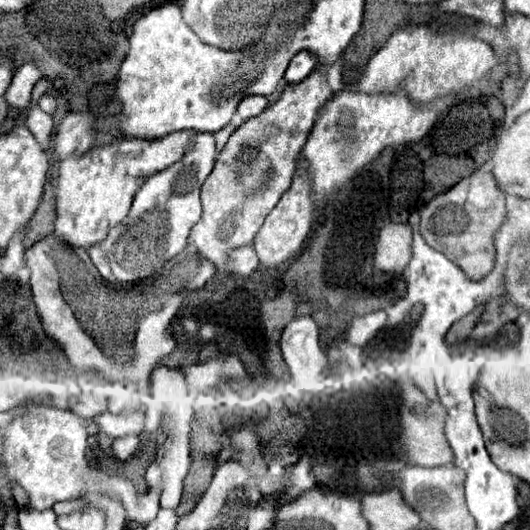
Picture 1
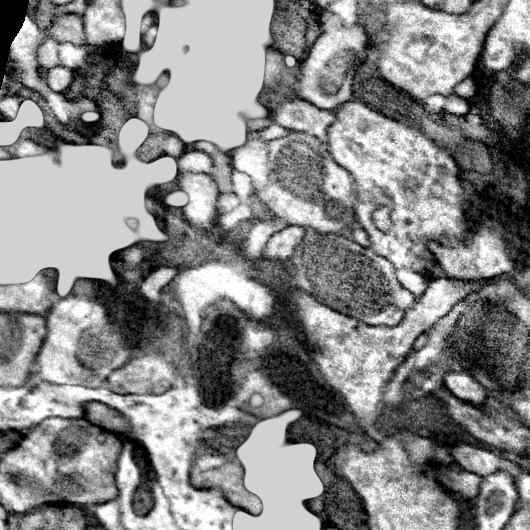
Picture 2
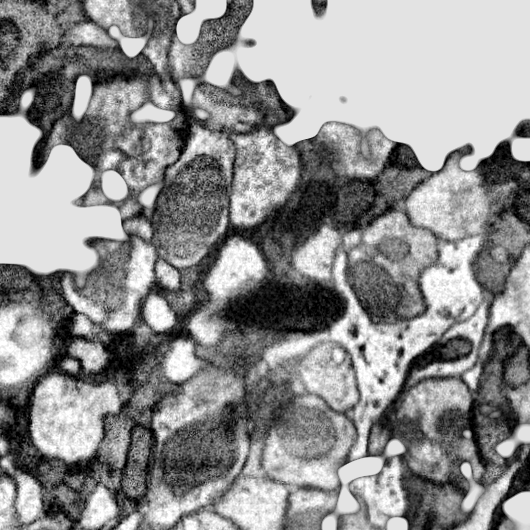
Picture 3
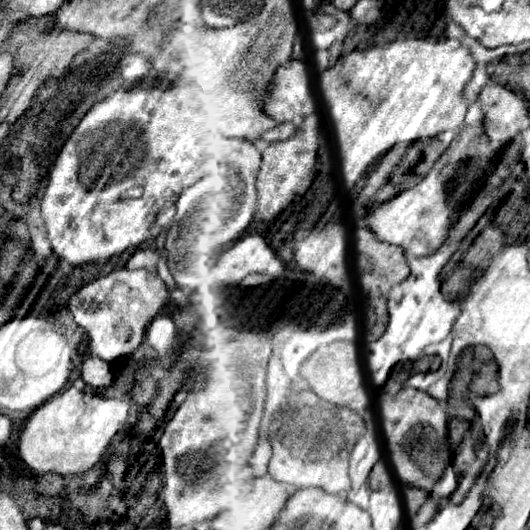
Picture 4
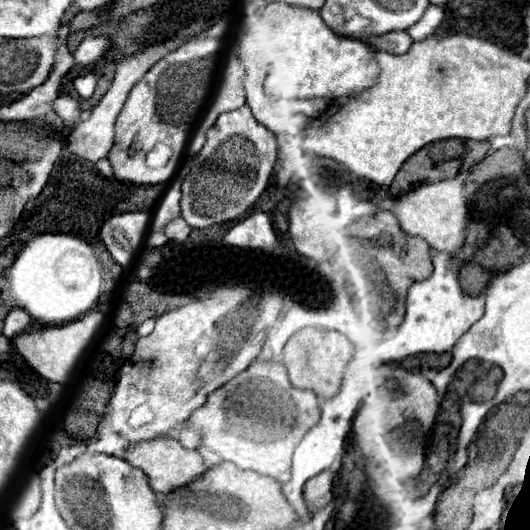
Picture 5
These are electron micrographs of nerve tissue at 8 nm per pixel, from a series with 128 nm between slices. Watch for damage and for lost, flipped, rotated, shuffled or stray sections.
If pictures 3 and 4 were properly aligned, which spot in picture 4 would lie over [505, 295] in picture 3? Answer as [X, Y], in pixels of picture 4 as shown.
[483, 313]

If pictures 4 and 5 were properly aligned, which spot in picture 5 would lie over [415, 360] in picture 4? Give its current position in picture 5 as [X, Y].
[434, 357]

